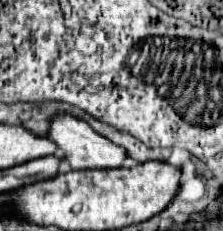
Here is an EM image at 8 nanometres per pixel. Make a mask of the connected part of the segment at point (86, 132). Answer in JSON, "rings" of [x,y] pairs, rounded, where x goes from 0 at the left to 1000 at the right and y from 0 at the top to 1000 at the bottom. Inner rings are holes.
{"rings":[[[247,485],[229,502],[220,537],[220,589],[265,623],[274,667],[309,701],[327,736],[372,736],[372,727],[543,727],[578,701],[578,667],[552,632],[498,615],[489,597],[435,580],[372,511],[345,511],[309,485]]]}

